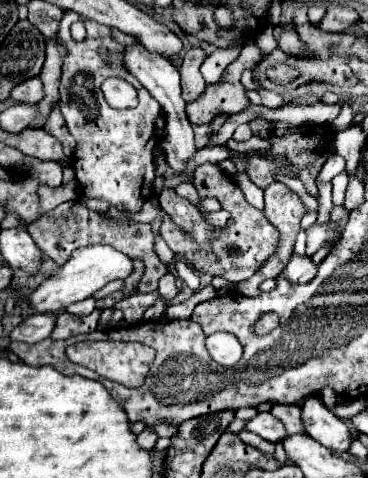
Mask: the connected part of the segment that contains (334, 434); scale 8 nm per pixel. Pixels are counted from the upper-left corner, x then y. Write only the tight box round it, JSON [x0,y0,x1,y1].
[301,395,351,453]

